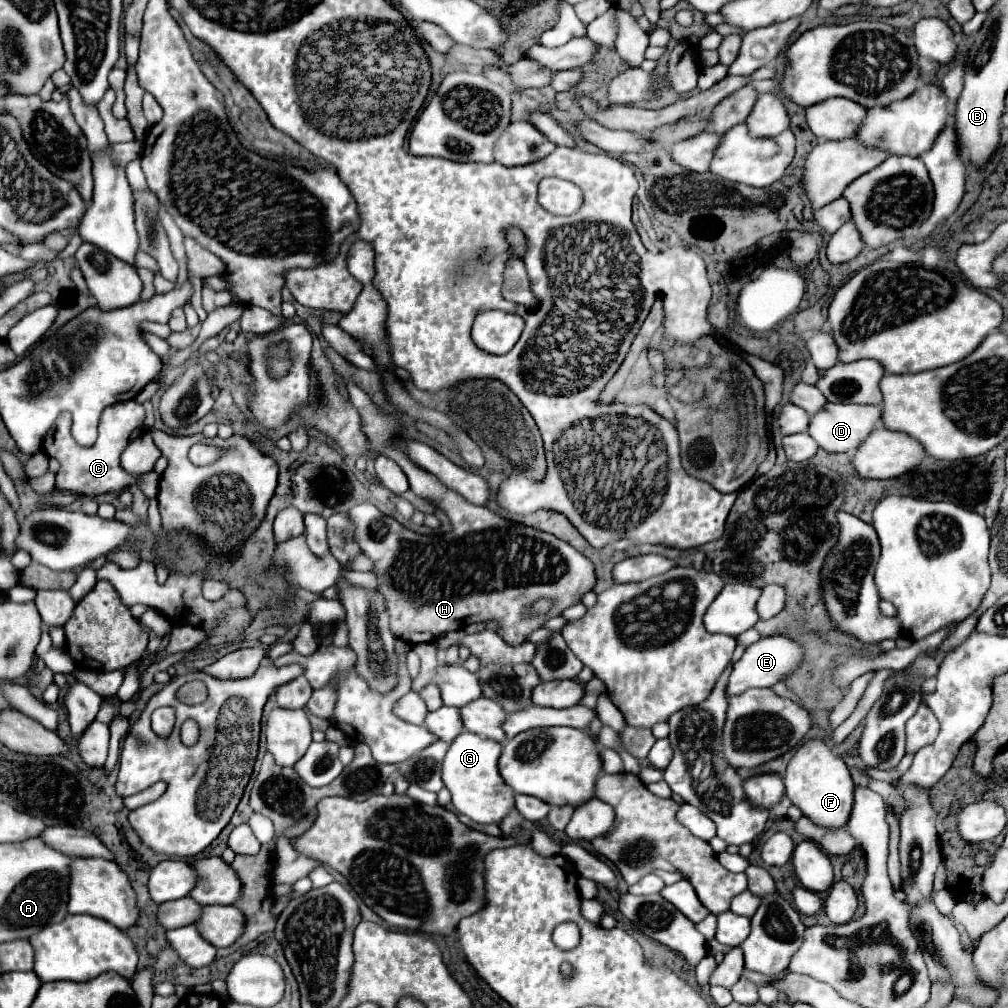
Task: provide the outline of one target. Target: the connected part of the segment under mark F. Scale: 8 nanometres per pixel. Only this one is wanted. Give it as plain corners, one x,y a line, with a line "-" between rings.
809,740
795,752
785,770
783,782
785,794
791,800
791,804
795,804
811,822
815,822
821,828
847,828
853,810
855,784
843,758
835,756
823,740

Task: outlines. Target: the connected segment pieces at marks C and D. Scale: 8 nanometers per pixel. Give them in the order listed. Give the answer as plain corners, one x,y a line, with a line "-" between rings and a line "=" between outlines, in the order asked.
127,400
127,402
119,402
113,406
107,406
101,414
101,422
98,425
99,436
97,442
91,448
83,448
79,446
73,436
71,436
71,416
69,414
61,414
61,418
57,418
55,426
49,430
49,434
45,436
43,442
43,452
47,456
53,456
59,460
61,468
59,468
59,476
57,476
57,486
61,490
71,490
83,496
99,496
105,492
121,492
123,488
129,488
131,484
138,484
140,490
149,499
155,498
158,492
159,476
155,471
149,472
139,478
129,476
121,466
119,466
119,456
125,450
125,446
139,438
143,434
145,428
145,410
141,404
137,404
135,400
=
827,402
821,412
811,416
807,434
823,448
825,452
853,452
865,440
865,436
879,426
879,406
863,406
863,404
831,404

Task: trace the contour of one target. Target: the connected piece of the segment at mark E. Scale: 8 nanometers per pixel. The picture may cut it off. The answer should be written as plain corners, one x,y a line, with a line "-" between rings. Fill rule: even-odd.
771,636
771,638
761,638
759,642
747,646
745,654
741,656
739,662
733,664
733,672
727,682
727,696
737,696
749,688
767,688
777,684
779,680
787,678
803,660
803,650
797,642
785,636

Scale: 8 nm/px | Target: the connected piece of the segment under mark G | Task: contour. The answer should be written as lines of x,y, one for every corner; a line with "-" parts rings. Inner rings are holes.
461,732
449,746
443,760
443,784
453,796
453,806
459,814
469,816
481,824
499,824
503,816
513,808
515,792
505,784
499,774
497,760
501,754
501,744
481,738
471,732

